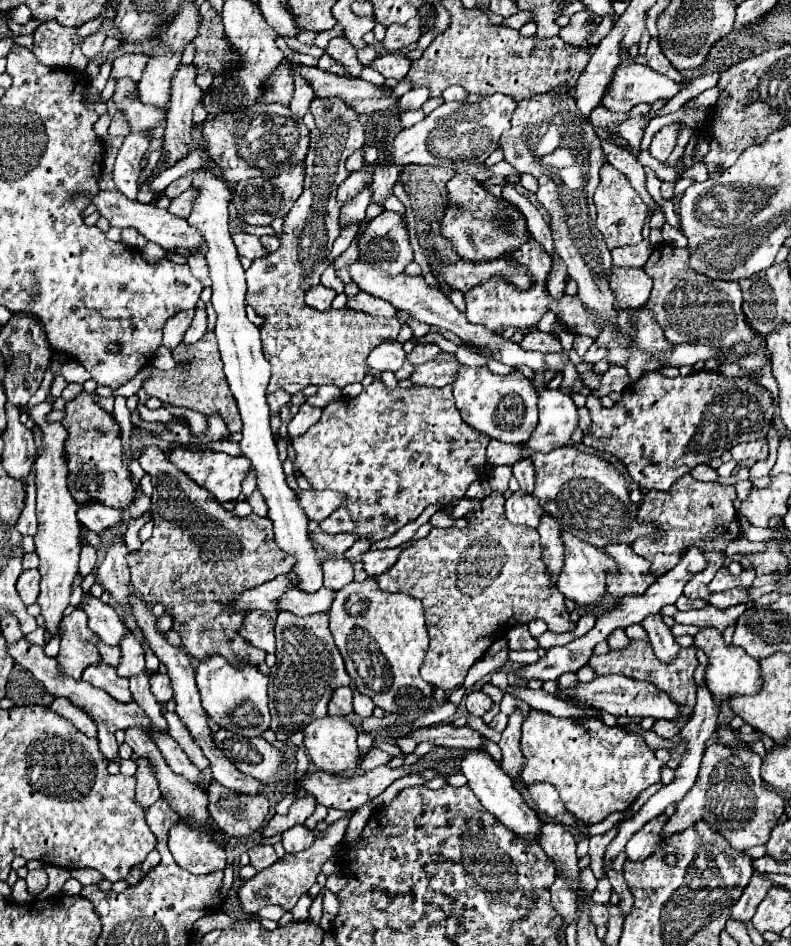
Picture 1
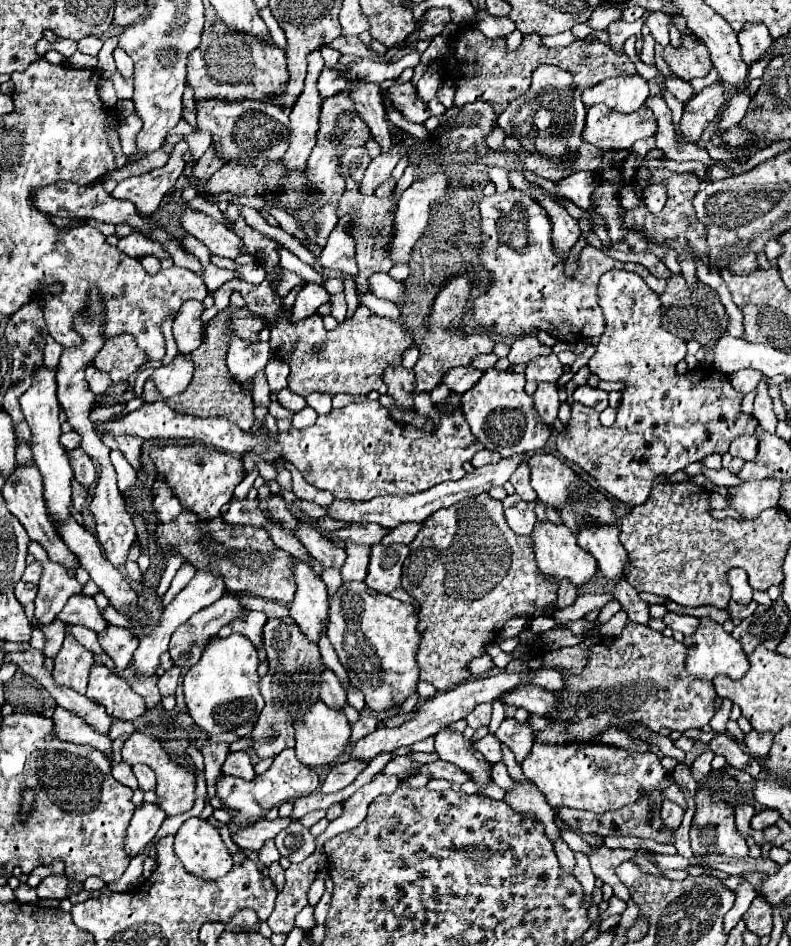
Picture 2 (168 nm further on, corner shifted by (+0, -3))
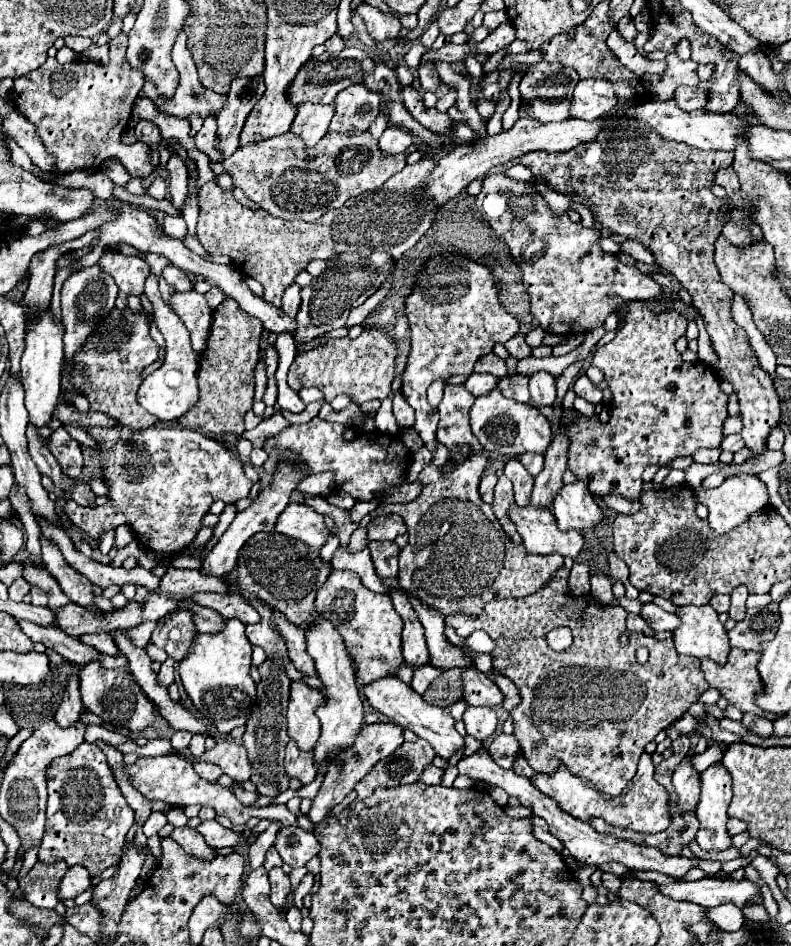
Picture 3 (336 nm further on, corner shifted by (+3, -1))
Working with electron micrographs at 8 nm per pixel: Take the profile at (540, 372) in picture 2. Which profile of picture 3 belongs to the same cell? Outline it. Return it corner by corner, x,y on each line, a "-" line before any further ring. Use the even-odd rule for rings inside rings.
516,374
516,376
506,376
500,384
502,384
504,396
514,398
516,402
528,402
528,400
530,400
528,382
530,382
530,376
520,376
520,374

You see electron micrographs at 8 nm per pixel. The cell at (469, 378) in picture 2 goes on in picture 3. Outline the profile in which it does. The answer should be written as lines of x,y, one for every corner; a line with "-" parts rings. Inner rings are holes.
472,372
468,378
466,378
466,382
464,382
464,388
470,392
470,394
474,394
474,396
482,396
484,392
490,392
494,386
496,386
496,376
492,376
492,374
476,374
476,372

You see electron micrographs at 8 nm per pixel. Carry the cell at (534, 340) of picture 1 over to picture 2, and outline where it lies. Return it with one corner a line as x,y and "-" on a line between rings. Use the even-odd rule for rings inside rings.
529,334
529,336
517,338
517,340
511,344
509,362
513,362
513,364
527,364
527,362
533,360
535,356
544,356
546,352
552,352
551,348
541,346
541,344
537,342
537,338
535,338
533,334

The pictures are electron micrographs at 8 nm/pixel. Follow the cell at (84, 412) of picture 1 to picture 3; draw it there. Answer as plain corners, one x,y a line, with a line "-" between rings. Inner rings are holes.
62,426
52,432
48,448
50,448
50,452
56,456
56,460
60,462
62,470
64,470
68,476
72,476
74,480
78,480
78,478
82,476
84,460
82,460
80,444
78,444

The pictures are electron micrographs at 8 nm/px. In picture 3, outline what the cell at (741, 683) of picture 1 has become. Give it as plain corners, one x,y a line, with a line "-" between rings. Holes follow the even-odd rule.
682,606
678,608
682,624
674,630
676,650
682,656
694,656
698,660
710,658
716,664
728,662
728,632
718,620
716,610
706,606

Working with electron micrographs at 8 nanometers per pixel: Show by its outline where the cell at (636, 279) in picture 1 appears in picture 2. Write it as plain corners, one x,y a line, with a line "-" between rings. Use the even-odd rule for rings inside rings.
509,188
503,194
495,192
485,196
479,202
479,210
483,230
479,258
491,274
491,286
485,294
473,300
473,314
477,324
489,332
521,336
523,332
545,330
565,344
577,344
587,338
597,340
605,330
605,318
597,302
597,284
601,274
615,268
637,272
655,294
663,294
665,290
667,282
655,278
643,266
619,262
593,246
585,246
579,252
577,268
573,276
567,276
565,262
569,254
555,252
551,242
551,222
545,208
521,190
-
541,226
545,226
545,236
541,236

